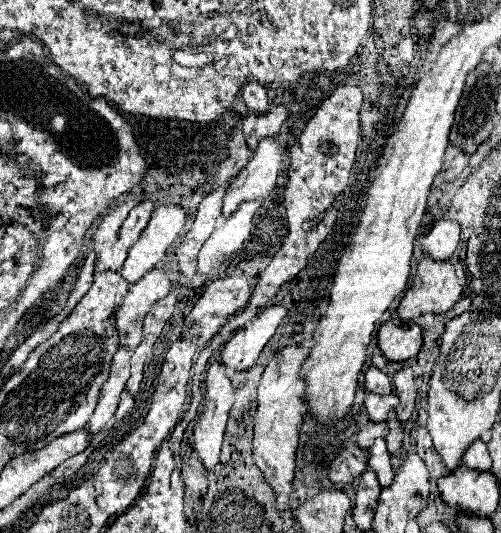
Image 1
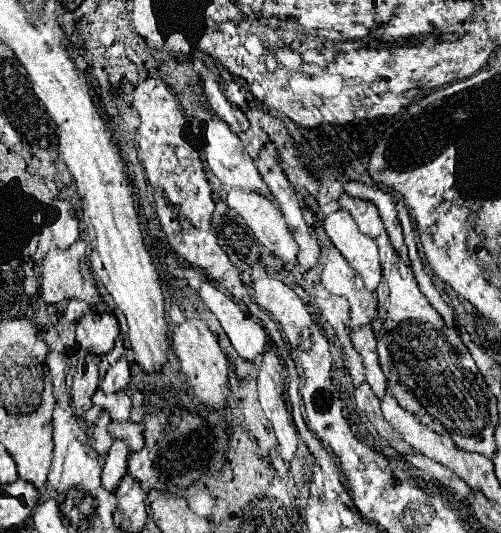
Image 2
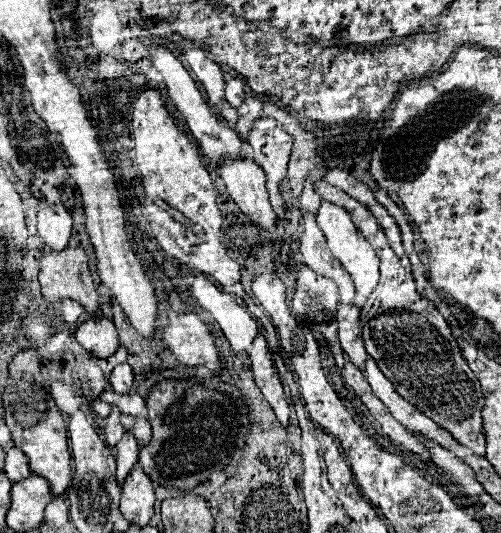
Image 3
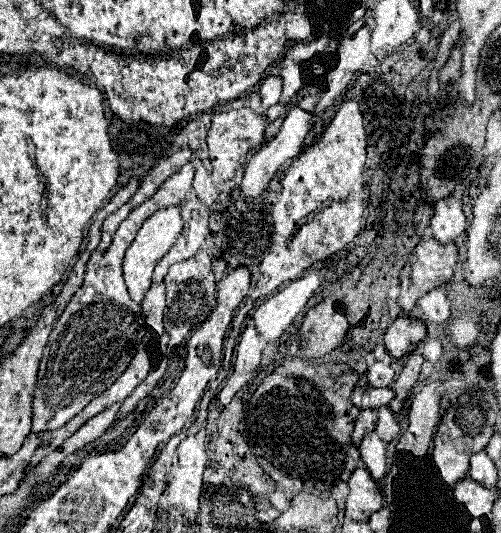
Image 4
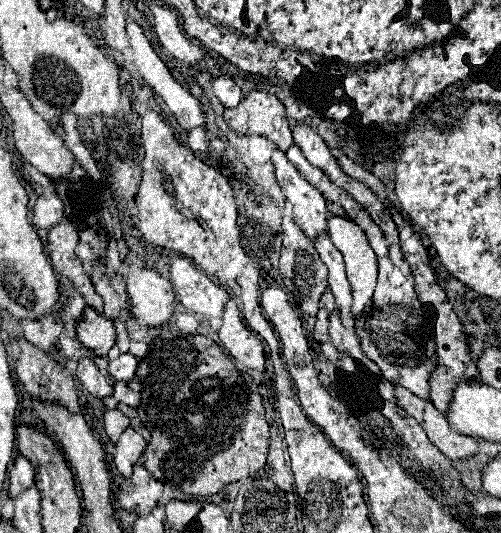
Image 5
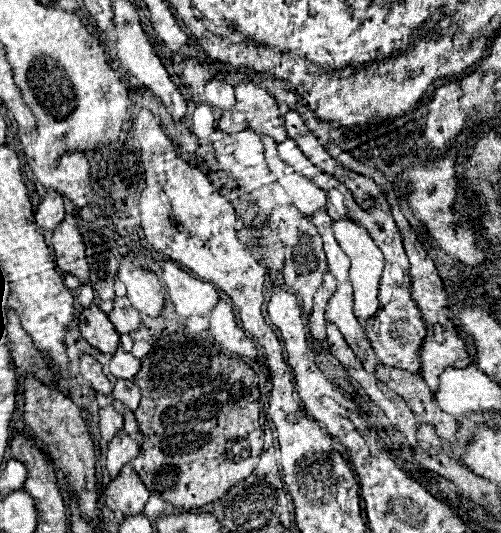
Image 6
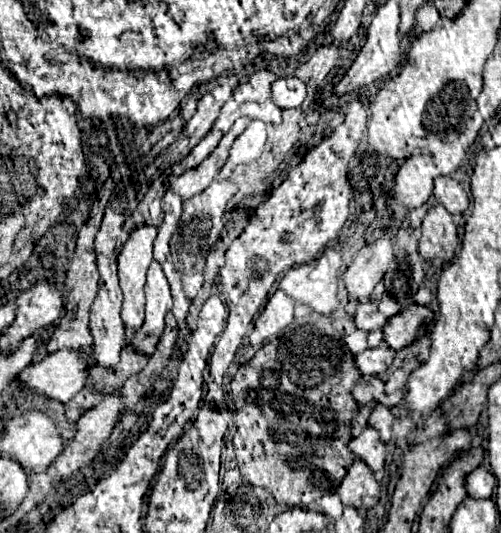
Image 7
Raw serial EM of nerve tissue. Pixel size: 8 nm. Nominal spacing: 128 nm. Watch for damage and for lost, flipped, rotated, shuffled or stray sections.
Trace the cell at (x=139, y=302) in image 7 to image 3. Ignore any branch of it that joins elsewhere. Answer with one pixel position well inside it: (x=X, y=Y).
(x=357, y=256)

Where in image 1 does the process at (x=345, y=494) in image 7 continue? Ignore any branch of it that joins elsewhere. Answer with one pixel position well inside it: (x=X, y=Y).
(x=363, y=511)

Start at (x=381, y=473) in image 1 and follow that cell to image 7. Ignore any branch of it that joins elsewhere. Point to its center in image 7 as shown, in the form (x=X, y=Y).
(x=367, y=448)

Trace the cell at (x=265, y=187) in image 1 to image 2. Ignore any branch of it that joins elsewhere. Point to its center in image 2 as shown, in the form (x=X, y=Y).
(x=226, y=155)

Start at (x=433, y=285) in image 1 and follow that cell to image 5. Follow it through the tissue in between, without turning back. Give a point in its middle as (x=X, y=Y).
(x=63, y=238)

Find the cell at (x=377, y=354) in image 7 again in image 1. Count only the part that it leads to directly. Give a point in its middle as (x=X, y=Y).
(x=375, y=382)

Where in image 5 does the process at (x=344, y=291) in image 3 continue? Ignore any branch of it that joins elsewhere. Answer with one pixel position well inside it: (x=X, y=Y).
(x=310, y=207)

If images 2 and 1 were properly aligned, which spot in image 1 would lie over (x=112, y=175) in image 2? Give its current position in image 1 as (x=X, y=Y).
(x=389, y=183)

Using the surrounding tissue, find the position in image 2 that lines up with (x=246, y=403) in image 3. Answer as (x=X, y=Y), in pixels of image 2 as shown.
(x=244, y=406)

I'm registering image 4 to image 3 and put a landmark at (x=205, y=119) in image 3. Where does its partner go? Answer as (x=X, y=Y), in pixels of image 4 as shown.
(x=295, y=119)

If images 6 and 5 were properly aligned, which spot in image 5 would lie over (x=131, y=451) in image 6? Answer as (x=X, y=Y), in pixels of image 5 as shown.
(x=141, y=446)

